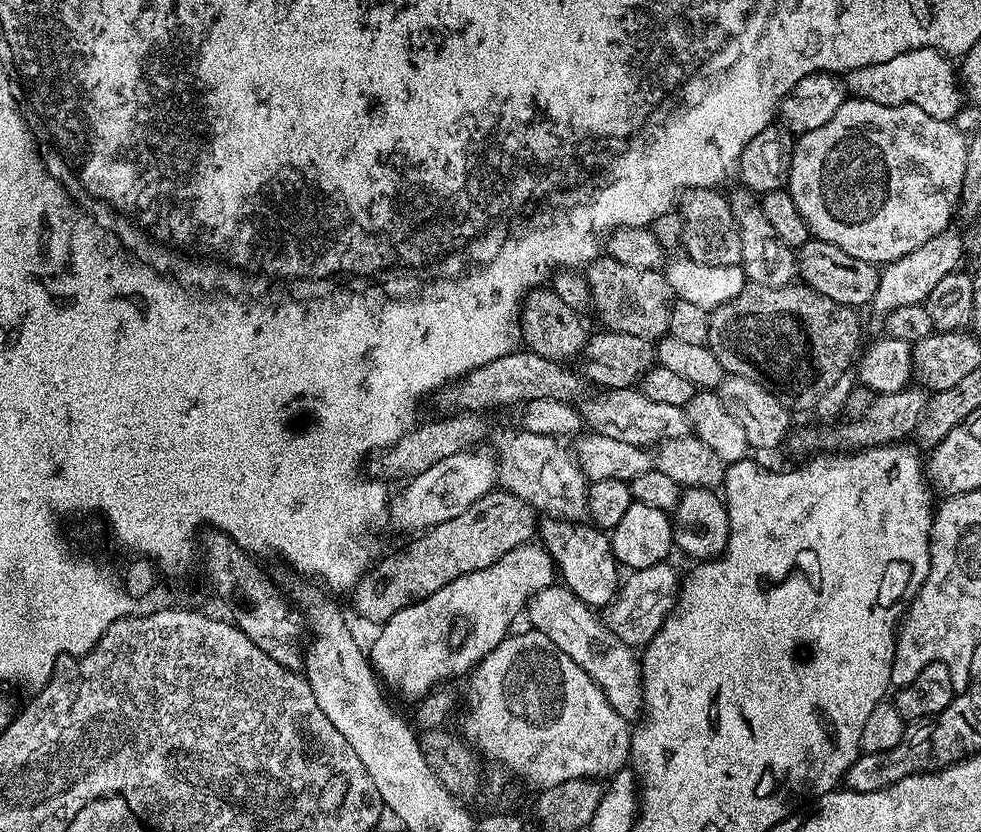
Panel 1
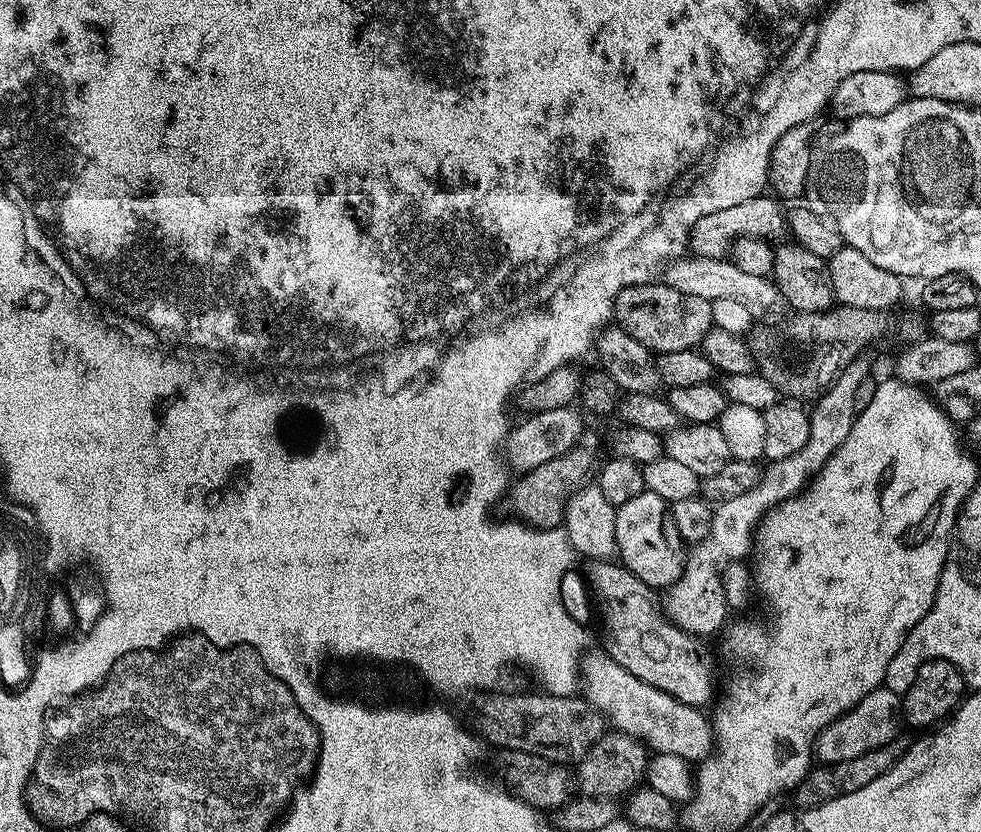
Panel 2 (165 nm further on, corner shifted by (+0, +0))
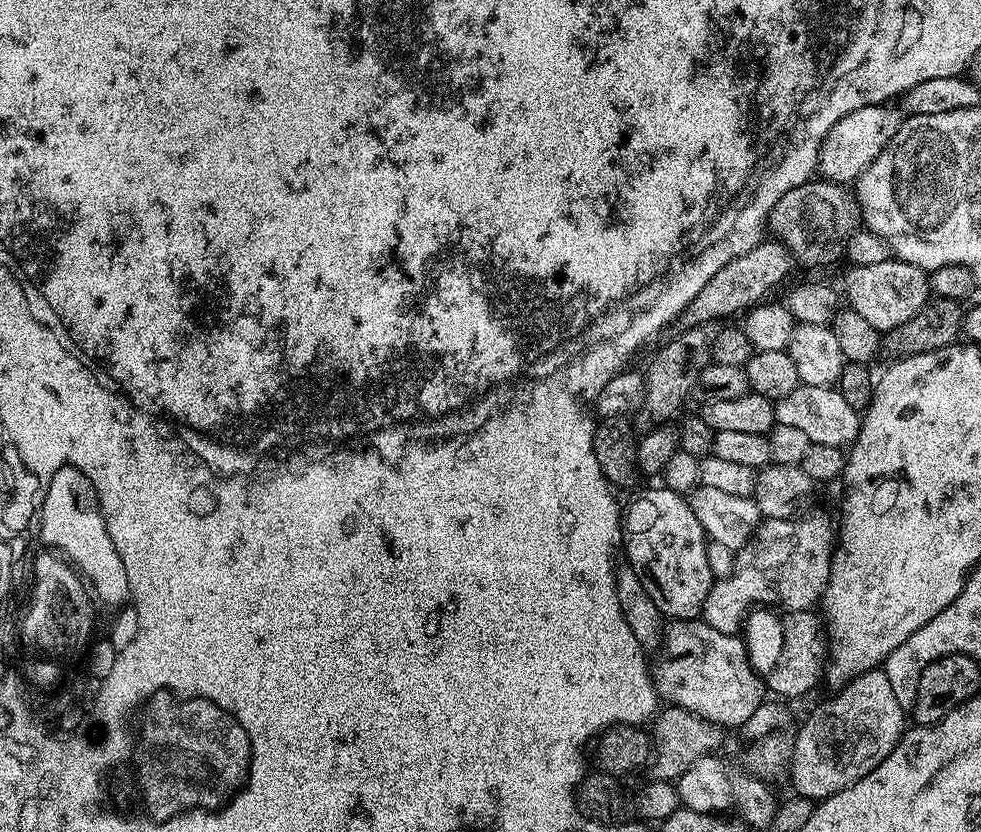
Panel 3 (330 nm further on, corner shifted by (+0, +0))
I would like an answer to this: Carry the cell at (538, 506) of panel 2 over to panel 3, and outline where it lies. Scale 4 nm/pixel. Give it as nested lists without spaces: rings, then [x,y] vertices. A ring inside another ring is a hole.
[[[711,327],[685,328],[677,333],[673,340],[666,341],[653,354],[652,361],[648,364],[644,383],[644,404],[634,416],[637,425],[648,424],[644,426],[653,429],[669,423],[673,419],[671,416],[687,402],[688,395],[693,395],[698,374],[710,363],[710,345],[714,339]]]

